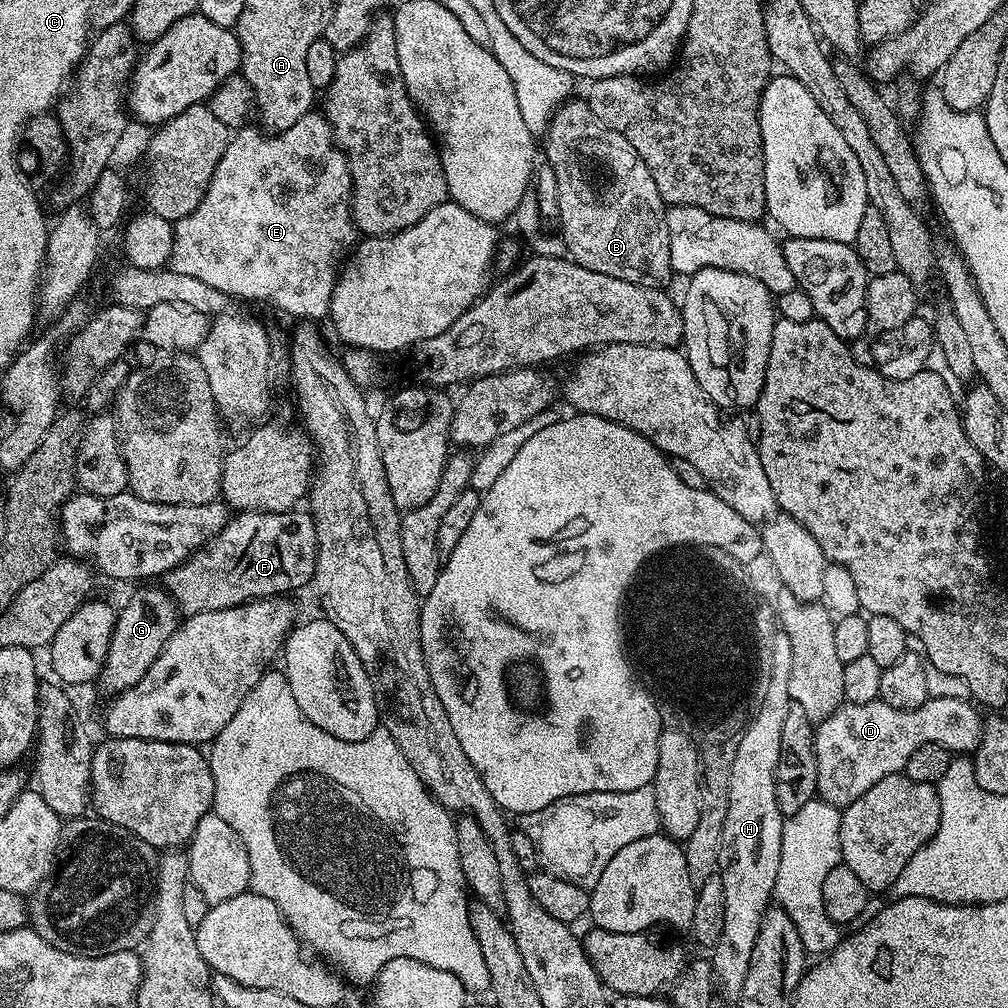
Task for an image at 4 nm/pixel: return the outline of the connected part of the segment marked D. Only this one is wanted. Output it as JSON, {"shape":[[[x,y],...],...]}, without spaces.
{"shape":[[[931,697],[922,706],[914,710],[898,710],[885,700],[879,699],[865,704],[840,705],[834,714],[819,721],[814,728],[814,743],[816,746],[816,762],[818,778],[816,791],[819,799],[841,810],[847,808],[850,802],[862,798],[874,782],[882,782],[882,778],[903,773],[906,762],[910,762],[910,754],[918,750],[918,746],[937,744],[953,754],[971,754],[978,746],[978,738],[982,734],[982,716],[975,703],[958,698]]]}

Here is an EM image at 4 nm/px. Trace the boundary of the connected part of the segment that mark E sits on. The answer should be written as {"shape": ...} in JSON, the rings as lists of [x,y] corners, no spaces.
{"shape":[[[319,111],[307,112],[305,116],[298,118],[298,122],[294,122],[294,126],[275,134],[265,134],[259,127],[256,127],[257,129],[252,127],[245,126],[239,129],[229,139],[226,150],[214,170],[214,178],[210,178],[210,186],[202,202],[186,218],[175,221],[176,233],[170,267],[173,272],[187,274],[190,278],[199,278],[201,282],[206,282],[206,286],[214,286],[214,290],[222,290],[229,298],[236,299],[237,296],[240,300],[265,300],[288,316],[300,316],[296,318],[304,322],[320,322],[320,319],[328,316],[336,277],[358,243],[356,224],[352,221],[352,175],[348,169],[348,160],[336,145],[328,119]]]}

